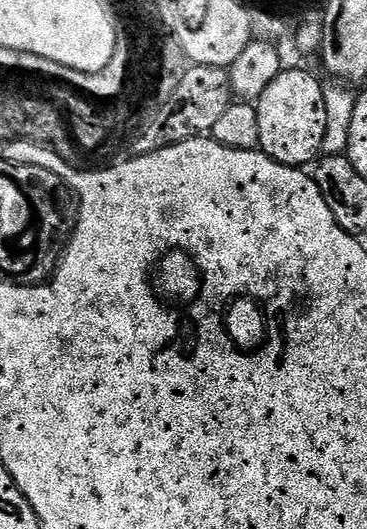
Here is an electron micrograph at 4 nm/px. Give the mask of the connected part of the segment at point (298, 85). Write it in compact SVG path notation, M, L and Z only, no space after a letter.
M283 69L276 80L264 88L262 95L256 99L256 105L260 116L258 144L262 153L280 164L299 168L309 167L322 154L324 132L328 128L328 112L324 86L318 83L316 75L306 70Z

